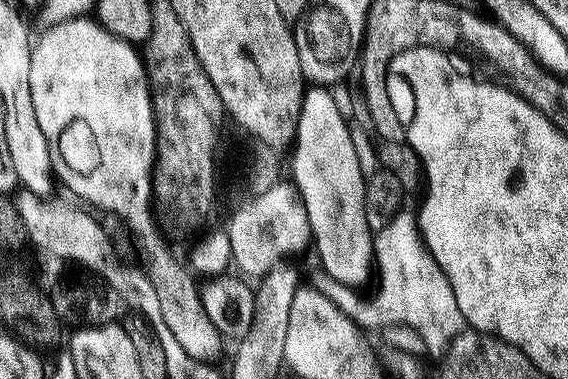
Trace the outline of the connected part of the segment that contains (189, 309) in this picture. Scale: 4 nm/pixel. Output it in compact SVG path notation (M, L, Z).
M87 16L73 17L70 21L63 21L57 25L45 28L45 33L40 38L35 38L32 46L32 58L30 59L30 95L34 95L34 115L38 119L38 127L42 127L42 135L46 135L46 143L52 152L52 171L53 174L73 193L76 197L81 197L84 201L89 201L93 205L93 210L101 209L104 213L113 213L118 220L124 221L126 228L132 232L132 237L136 240L136 245L140 248L140 253L144 256L142 260L142 268L148 274L150 283L154 283L154 292L158 295L158 303L162 310L162 319L169 325L170 332L174 334L174 339L178 339L178 343L182 343L182 348L186 350L186 355L190 355L199 361L209 362L212 355L219 349L222 344L220 333L214 327L214 323L210 323L210 319L204 310L204 302L202 300L201 290L196 289L196 285L192 282L193 274L180 266L180 261L174 254L168 250L165 234L162 232L154 212L154 202L152 199L152 170L156 163L156 117L152 113L152 90L148 88L148 74L144 67L141 54L136 53L129 42L116 37L104 28L103 25L95 20L89 19Z

